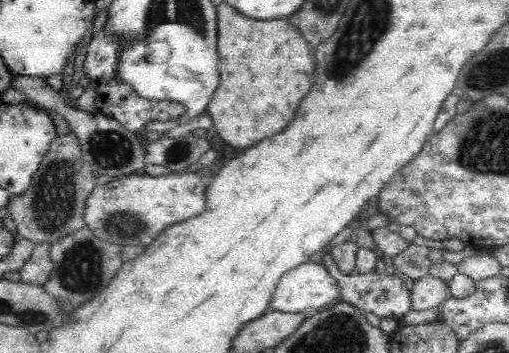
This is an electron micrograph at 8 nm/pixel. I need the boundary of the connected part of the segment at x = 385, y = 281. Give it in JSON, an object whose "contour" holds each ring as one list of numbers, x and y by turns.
{"contour":[[330,255,324,257,322,264,329,269,329,274,338,281,340,287,339,302,349,303,363,313,373,312,380,319,393,318,399,320,412,309,411,292,406,288,408,282,403,282,403,277,399,274,387,270,385,272,374,271,367,274,346,275,334,265]]}

